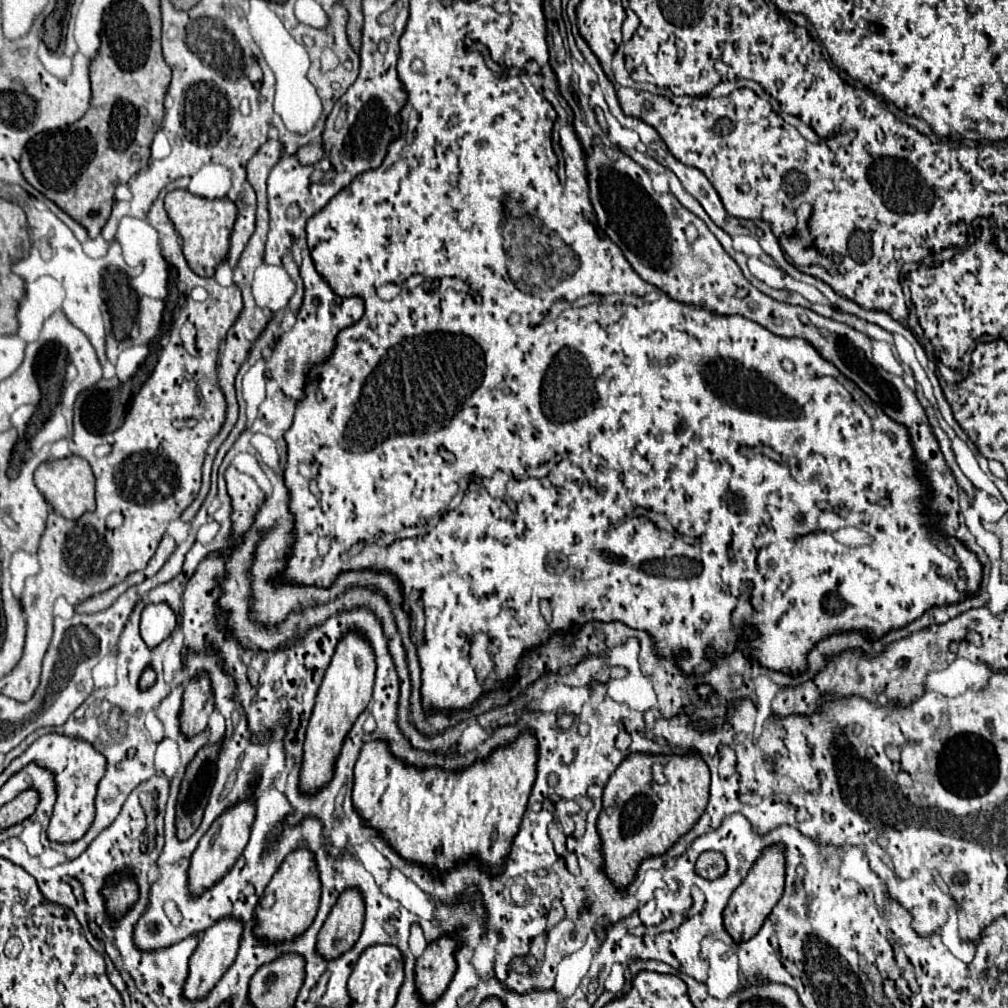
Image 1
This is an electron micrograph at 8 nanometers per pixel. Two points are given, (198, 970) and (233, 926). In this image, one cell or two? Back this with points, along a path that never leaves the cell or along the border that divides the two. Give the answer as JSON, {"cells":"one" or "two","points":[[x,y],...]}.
{"cells":"one","points":[[218,934]]}

